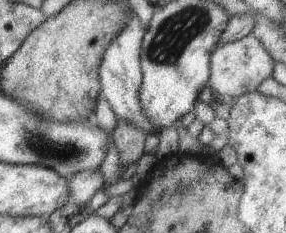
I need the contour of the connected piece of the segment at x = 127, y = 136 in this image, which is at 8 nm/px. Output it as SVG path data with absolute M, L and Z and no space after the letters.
M117 120L111 135L117 148L119 162L124 168L136 162L144 153L142 150L144 150L143 142L146 134L131 125L131 122Z

